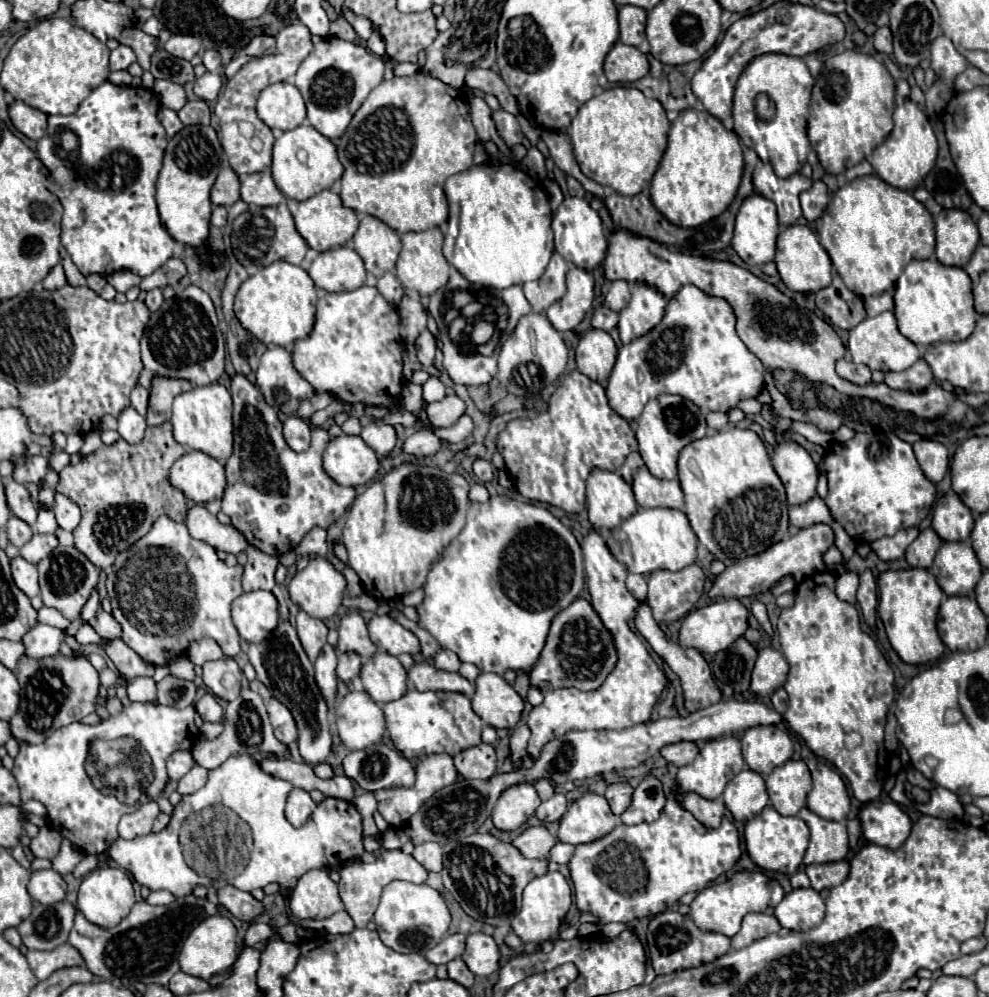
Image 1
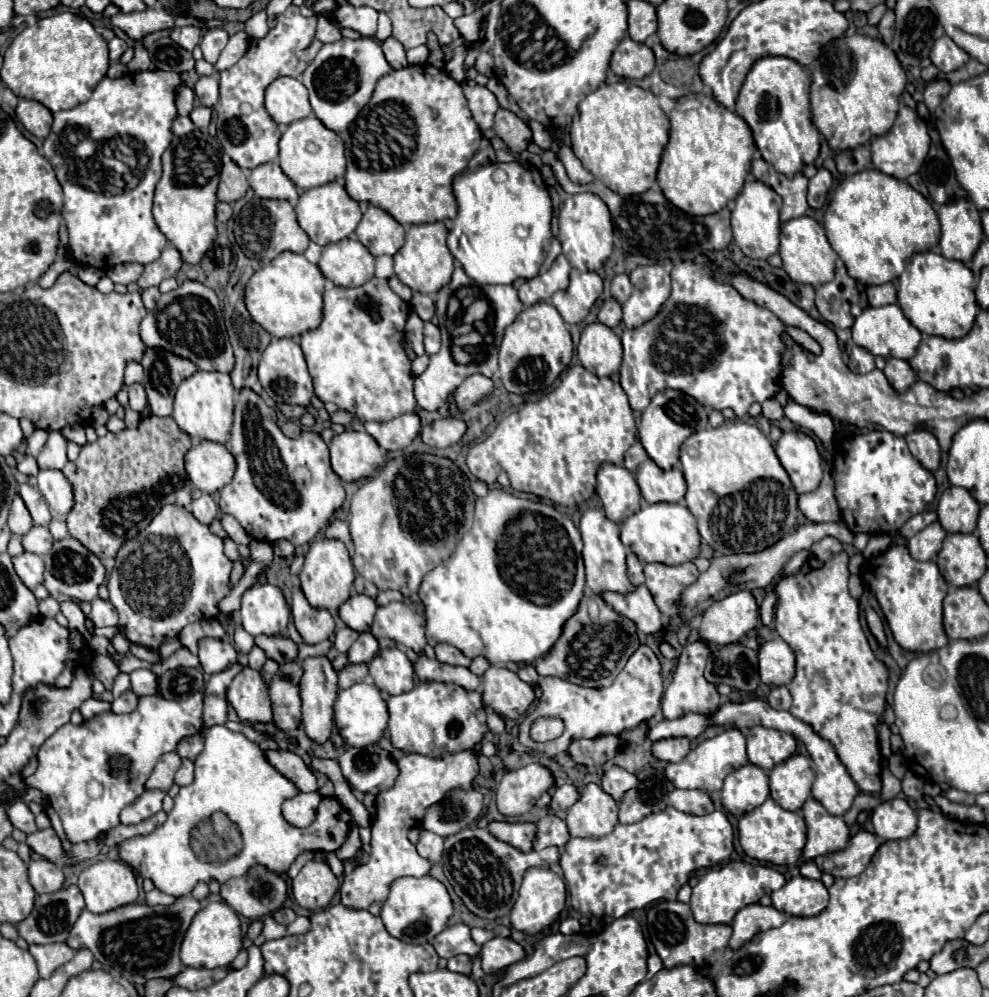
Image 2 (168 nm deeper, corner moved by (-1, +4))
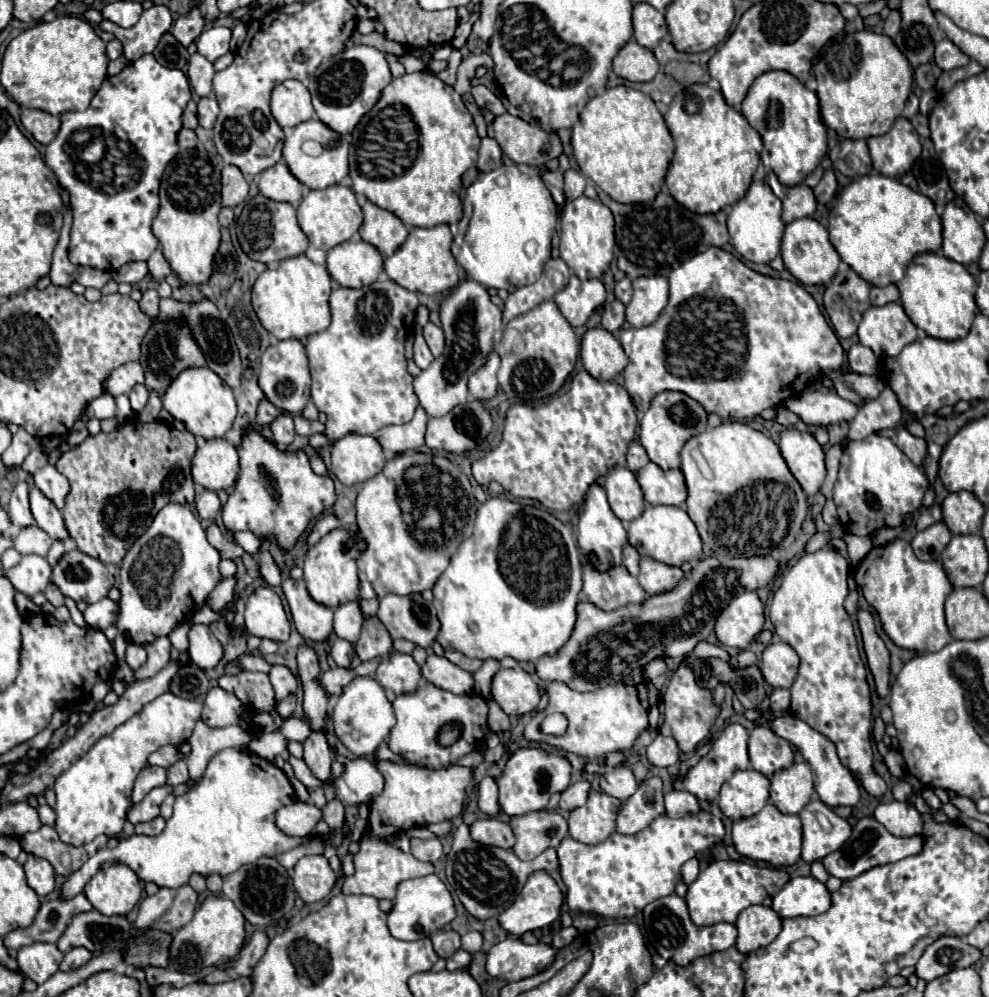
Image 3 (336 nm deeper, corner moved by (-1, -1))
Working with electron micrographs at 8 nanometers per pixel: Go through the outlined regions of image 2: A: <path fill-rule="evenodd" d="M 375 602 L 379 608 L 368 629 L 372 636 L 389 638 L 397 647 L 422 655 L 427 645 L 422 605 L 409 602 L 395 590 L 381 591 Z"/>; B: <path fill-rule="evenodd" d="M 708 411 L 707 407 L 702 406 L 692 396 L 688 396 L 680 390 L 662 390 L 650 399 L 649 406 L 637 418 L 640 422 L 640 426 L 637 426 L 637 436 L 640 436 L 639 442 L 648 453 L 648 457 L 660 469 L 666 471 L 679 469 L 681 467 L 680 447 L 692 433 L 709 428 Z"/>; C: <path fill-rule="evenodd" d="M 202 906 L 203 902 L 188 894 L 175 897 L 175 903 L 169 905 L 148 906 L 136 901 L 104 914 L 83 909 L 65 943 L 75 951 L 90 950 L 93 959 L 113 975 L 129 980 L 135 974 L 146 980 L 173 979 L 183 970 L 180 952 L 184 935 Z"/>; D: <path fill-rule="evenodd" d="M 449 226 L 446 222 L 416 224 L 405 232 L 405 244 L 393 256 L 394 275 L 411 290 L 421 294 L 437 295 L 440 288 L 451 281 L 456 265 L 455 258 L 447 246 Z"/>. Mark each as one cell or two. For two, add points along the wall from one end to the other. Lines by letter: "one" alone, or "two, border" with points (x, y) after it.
A: two, border (406, 599), (393, 600), (379, 607)
B: one
C: one
D: one

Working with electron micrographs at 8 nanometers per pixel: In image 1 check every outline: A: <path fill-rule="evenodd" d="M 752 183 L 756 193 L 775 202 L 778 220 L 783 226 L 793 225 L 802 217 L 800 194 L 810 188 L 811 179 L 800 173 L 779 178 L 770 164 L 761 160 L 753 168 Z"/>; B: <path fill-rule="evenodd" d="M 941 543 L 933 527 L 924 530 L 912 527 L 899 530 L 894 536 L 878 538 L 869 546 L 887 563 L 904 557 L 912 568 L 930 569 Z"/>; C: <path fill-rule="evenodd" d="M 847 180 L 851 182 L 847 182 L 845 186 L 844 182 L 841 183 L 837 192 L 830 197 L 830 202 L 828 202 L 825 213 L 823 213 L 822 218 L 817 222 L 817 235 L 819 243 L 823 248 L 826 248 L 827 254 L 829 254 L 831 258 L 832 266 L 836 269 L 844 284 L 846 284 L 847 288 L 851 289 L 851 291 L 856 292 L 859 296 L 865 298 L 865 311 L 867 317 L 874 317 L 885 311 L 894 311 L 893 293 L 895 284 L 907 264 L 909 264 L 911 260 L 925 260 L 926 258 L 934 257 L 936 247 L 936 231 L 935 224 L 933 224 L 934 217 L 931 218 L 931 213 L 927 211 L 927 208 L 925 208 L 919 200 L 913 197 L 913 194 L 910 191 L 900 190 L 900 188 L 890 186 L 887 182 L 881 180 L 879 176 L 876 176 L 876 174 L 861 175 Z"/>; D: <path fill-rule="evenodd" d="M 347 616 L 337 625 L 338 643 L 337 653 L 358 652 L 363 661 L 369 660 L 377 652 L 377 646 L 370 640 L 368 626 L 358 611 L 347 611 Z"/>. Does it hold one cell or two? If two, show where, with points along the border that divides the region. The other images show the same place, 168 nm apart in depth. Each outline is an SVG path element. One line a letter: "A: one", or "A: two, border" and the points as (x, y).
A: one
B: two, border (920, 530), (916, 538), (905, 549), (904, 556)
C: two, border (892, 294), (882, 291), (864, 297)
D: one

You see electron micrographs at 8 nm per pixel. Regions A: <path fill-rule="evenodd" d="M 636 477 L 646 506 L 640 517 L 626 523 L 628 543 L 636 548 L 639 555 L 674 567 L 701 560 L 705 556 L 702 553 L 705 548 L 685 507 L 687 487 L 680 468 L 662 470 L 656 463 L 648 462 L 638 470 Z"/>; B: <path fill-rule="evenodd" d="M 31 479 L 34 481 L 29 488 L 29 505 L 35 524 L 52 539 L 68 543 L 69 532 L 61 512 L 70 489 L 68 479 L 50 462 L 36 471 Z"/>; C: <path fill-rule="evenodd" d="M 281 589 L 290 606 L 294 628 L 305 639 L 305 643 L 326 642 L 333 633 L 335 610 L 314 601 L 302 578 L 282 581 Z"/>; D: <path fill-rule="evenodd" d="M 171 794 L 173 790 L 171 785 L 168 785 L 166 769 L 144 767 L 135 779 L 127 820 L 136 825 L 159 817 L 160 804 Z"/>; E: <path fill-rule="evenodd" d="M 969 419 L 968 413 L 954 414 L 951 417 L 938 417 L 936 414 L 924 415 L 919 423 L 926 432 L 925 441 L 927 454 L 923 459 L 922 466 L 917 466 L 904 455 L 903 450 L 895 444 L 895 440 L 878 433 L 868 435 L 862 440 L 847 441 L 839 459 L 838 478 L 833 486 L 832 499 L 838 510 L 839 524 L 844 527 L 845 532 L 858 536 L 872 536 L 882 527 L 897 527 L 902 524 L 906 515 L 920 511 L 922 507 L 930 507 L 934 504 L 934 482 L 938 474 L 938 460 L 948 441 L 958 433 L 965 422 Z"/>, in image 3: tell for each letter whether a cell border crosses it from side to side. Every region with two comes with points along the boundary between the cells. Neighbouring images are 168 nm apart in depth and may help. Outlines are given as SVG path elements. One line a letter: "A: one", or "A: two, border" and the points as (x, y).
A: two, border (646, 504), (665, 505), (684, 507)
B: two, border (32, 485), (47, 497), (60, 510)
C: one
D: two, border (167, 782), (152, 788), (140, 800), (131, 804)
E: two, border (920, 467), (928, 482), (928, 487), (921, 500), (922, 506)

